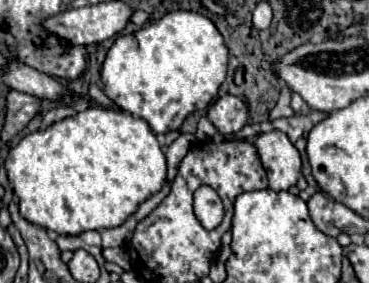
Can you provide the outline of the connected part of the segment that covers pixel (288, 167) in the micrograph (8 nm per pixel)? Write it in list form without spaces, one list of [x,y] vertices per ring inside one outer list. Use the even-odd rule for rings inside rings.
[[[271,130],[257,134],[251,138],[251,144],[255,146],[257,156],[267,172],[269,188],[279,192],[297,184],[297,178],[301,176],[301,156],[283,132]]]

